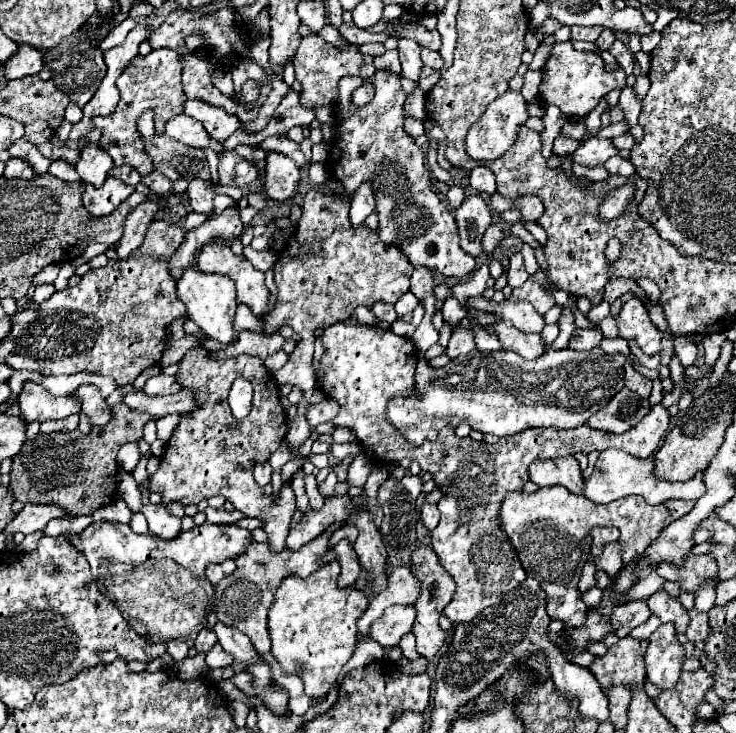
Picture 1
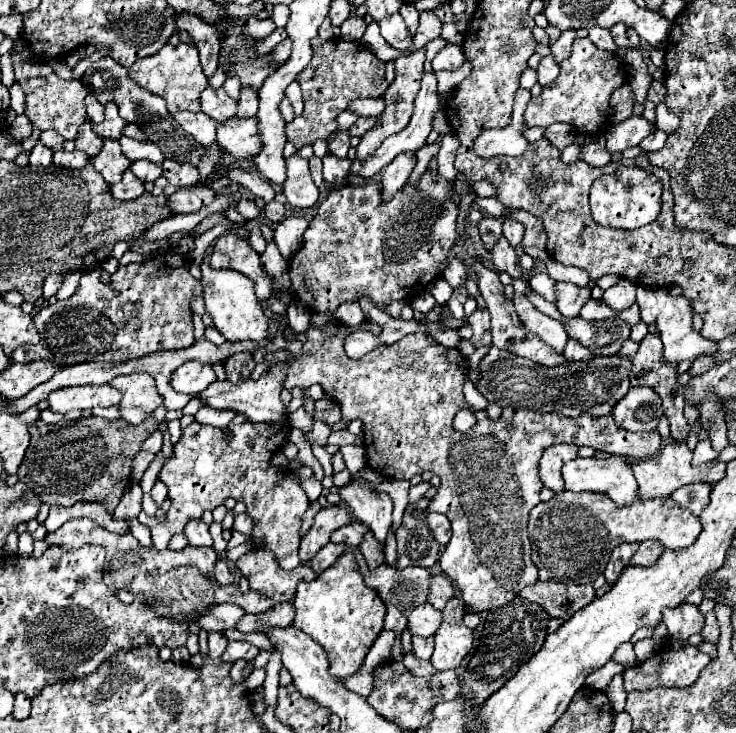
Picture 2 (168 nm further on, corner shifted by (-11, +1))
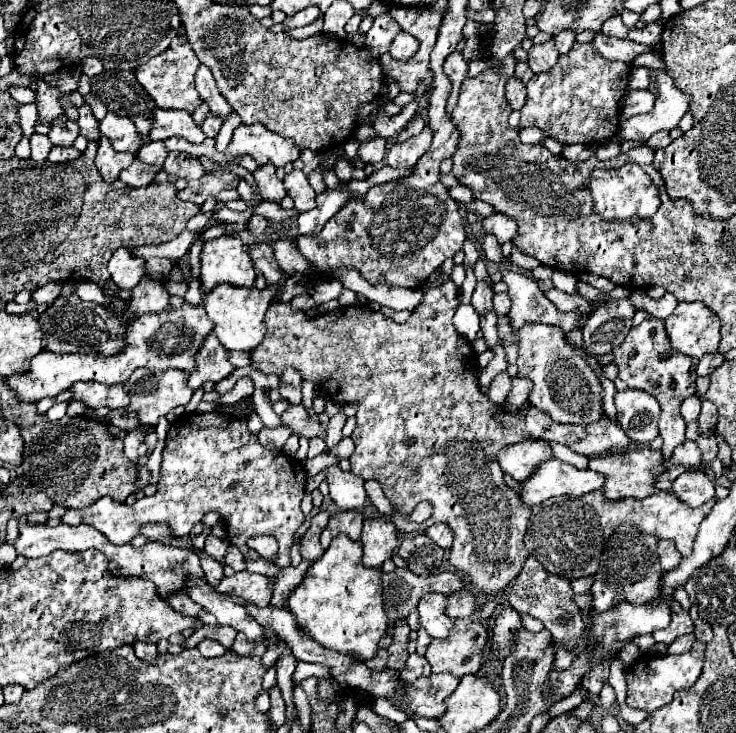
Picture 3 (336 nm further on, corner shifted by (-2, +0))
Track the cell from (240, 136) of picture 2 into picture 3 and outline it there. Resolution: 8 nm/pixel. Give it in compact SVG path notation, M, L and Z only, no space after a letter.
M239 125L225 153L235 157L249 153L259 165L273 163L275 167L285 167L287 163L295 163L301 151L293 139L275 135L263 125Z

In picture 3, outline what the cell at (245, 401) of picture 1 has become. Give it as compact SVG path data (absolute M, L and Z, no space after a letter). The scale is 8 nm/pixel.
M297 405L297 407L291 407L289 411L285 411L283 417L281 417L281 423L289 425L293 429L293 433L299 435L299 437L311 439L311 437L319 437L323 433L321 423L311 419L303 405Z

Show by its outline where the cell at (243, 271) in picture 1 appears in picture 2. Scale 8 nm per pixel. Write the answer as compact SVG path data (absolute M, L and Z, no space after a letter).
M224 234L216 240L212 256L210 256L210 266L214 270L220 270L220 268L238 270L244 276L248 276L254 282L256 298L260 302L268 300L274 294L274 282L262 270L260 254L256 254L250 248L250 244L236 234Z

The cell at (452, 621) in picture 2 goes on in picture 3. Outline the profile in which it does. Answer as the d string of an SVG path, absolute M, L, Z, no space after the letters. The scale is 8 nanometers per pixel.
M457 619L455 629L447 639L433 639L425 659L431 665L431 673L451 673L455 677L465 677L469 673L477 673L485 663L485 645L489 641L489 633L483 621L473 623L471 619Z

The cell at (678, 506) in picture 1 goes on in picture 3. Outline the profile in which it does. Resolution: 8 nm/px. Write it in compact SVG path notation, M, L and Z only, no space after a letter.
M689 471L675 479L671 489L683 503L691 507L699 507L705 501L715 497L715 487L703 471Z

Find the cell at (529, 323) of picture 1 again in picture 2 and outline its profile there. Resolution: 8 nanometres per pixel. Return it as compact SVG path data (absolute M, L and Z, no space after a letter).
M580 316L564 320L566 334L586 346L592 354L616 354L630 336L630 328L618 316L606 320L584 320Z

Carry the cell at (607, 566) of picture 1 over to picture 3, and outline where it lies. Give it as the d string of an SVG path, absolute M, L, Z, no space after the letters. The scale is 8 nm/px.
M659 541L659 549L657 549L657 553L659 553L659 559L661 559L661 567L665 569L665 571L673 571L679 563L681 563L681 553L677 551L677 547L675 547L675 543L671 543L671 541Z

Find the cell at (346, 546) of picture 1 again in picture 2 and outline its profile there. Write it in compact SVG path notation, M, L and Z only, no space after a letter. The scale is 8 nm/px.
M370 532L364 534L364 540L362 540L362 544L360 544L360 552L362 552L362 556L366 558L366 564L368 564L370 570L376 568L376 566L380 566L380 564L384 562L382 544L376 542L376 538L374 538Z

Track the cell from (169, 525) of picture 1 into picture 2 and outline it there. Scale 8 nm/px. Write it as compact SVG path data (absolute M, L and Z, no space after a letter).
M202 520L188 522L188 526L184 526L184 536L192 546L212 546L208 524L204 524Z

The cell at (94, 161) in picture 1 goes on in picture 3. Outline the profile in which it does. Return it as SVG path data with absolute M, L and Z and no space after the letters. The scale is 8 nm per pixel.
M101 137L101 143L99 143L99 151L97 151L97 157L95 157L95 165L99 169L99 173L103 175L103 179L107 183L113 183L119 179L119 173L131 165L135 161L135 155L131 153L117 153L113 147L111 147L111 141L107 137Z

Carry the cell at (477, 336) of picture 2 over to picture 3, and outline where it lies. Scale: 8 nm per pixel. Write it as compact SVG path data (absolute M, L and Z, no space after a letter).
M477 281L477 287L475 287L475 293L473 293L473 307L483 313L483 311L489 311L493 309L493 283L491 281Z

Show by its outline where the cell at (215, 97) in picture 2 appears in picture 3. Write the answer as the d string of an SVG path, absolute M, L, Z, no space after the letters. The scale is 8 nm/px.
M209 113L207 119L205 119L205 123L203 123L203 131L205 131L207 137L217 137L221 125L223 125L223 119L217 117L217 115L213 115L213 113Z

